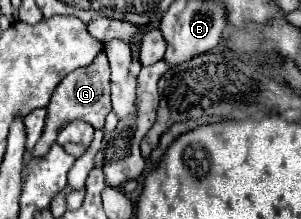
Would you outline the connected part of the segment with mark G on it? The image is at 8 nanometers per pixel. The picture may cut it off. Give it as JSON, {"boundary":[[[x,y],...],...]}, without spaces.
{"boundary":[[[100,52],[90,66],[78,68],[72,74],[68,74],[54,88],[46,110],[48,110],[48,114],[46,114],[46,124],[44,124],[44,136],[40,136],[40,140],[36,142],[36,148],[32,152],[24,154],[24,164],[28,164],[28,160],[32,160],[32,158],[44,156],[50,150],[50,146],[56,142],[58,132],[72,120],[84,120],[84,122],[92,124],[94,128],[104,128],[104,118],[112,110],[112,104],[110,104],[110,66],[108,66],[108,58],[104,56],[104,52]]]}

